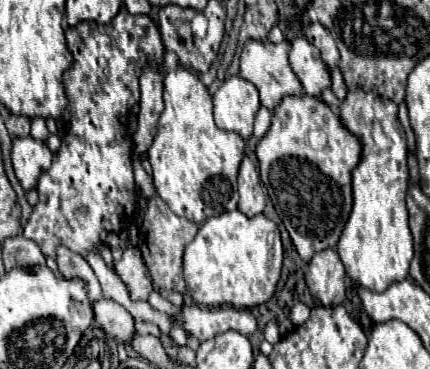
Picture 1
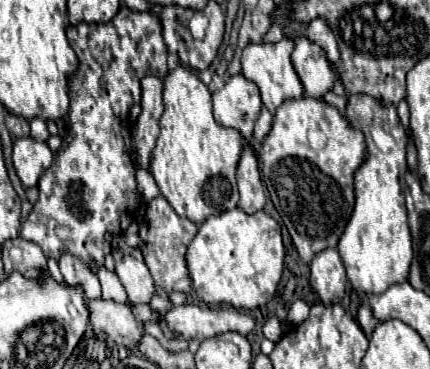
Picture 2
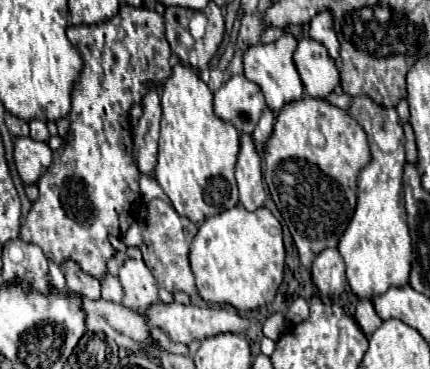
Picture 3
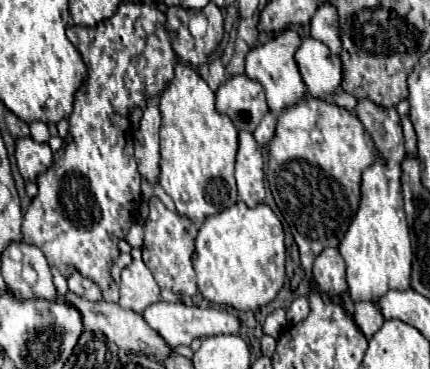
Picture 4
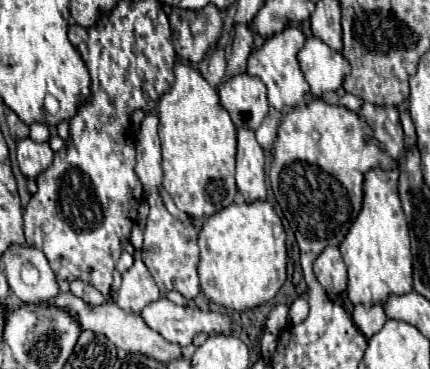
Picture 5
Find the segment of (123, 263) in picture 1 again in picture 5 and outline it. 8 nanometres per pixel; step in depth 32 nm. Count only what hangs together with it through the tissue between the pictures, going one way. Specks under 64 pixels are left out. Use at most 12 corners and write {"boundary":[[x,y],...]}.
{"boundary":[[140,258],[122,274],[116,304],[140,312],[160,290]]}

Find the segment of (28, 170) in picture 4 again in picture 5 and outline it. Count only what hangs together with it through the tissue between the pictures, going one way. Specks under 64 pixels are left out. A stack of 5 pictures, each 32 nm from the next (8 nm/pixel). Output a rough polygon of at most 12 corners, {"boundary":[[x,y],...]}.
{"boundary":[[22,138],[16,146],[18,166],[36,178],[52,164],[48,142]]}

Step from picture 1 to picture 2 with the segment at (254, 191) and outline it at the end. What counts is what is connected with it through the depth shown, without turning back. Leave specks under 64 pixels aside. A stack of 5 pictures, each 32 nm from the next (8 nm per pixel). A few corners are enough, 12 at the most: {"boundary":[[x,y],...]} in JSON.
{"boundary":[[244,146],[236,176],[238,208],[260,212],[266,192],[258,158]]}

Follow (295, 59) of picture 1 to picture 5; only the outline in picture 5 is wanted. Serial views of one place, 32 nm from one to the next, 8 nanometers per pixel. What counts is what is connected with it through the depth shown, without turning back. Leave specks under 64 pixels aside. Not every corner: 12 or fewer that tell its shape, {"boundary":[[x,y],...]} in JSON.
{"boundary":[[314,36],[298,62],[314,98],[338,90],[348,62]]}

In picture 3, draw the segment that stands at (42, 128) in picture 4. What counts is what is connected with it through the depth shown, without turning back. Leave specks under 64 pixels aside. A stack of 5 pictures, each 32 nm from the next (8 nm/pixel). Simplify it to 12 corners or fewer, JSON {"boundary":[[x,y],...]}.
{"boundary":[[44,120],[30,122],[30,136],[48,142],[50,134]]}

